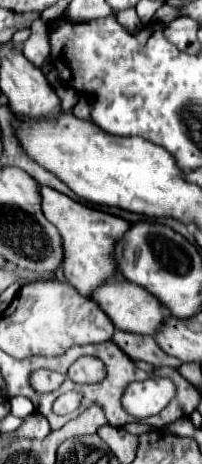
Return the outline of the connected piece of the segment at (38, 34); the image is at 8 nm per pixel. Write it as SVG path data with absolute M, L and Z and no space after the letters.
M41 18L31 22L31 36L23 44L23 54L29 58L29 62L37 62L39 68L49 62L47 24Z

